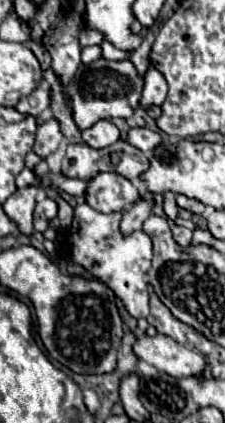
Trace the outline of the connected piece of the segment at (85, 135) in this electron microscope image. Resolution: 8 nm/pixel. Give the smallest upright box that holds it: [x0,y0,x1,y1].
[82,121,120,149]

